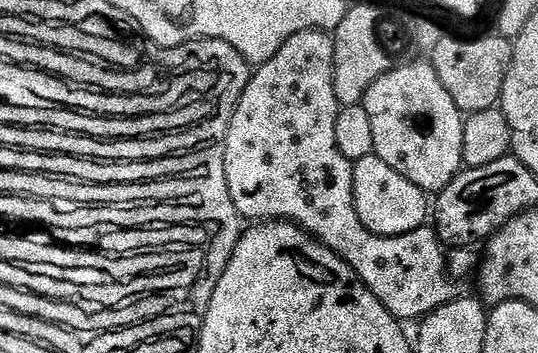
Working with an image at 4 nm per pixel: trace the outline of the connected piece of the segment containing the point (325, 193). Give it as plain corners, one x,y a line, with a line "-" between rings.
307,29
290,38
278,51
278,55
274,55
274,59
270,59
253,72
251,79
248,80
246,91
242,91
242,99
238,99
238,107
230,119
230,127
228,128
226,143
224,144
224,166
226,167
226,183
230,187
230,199
234,203
236,210
240,212
241,218
248,220
249,217
249,222
290,221
292,224
300,226
311,237
321,241
326,247
330,247
330,251
337,253
356,272
357,279
384,304
386,311
390,311
396,317
397,321
401,323
413,321
413,323
416,323
427,317
428,314
435,311
438,307
456,300
458,296
456,288
458,288
458,285
448,273
446,249
445,246
441,245
440,237
437,235
435,228
425,227
423,229
415,229
406,235
398,235
397,237
379,237
377,233
372,233
365,227
362,219
358,219
356,208
352,202
353,162
347,161
342,155
342,151
338,151
338,143
334,136
334,123
338,119
342,106
340,106
338,99
334,95
334,71
332,70
332,64
334,63
334,43
332,42
332,38
333,34
331,32
322,29

